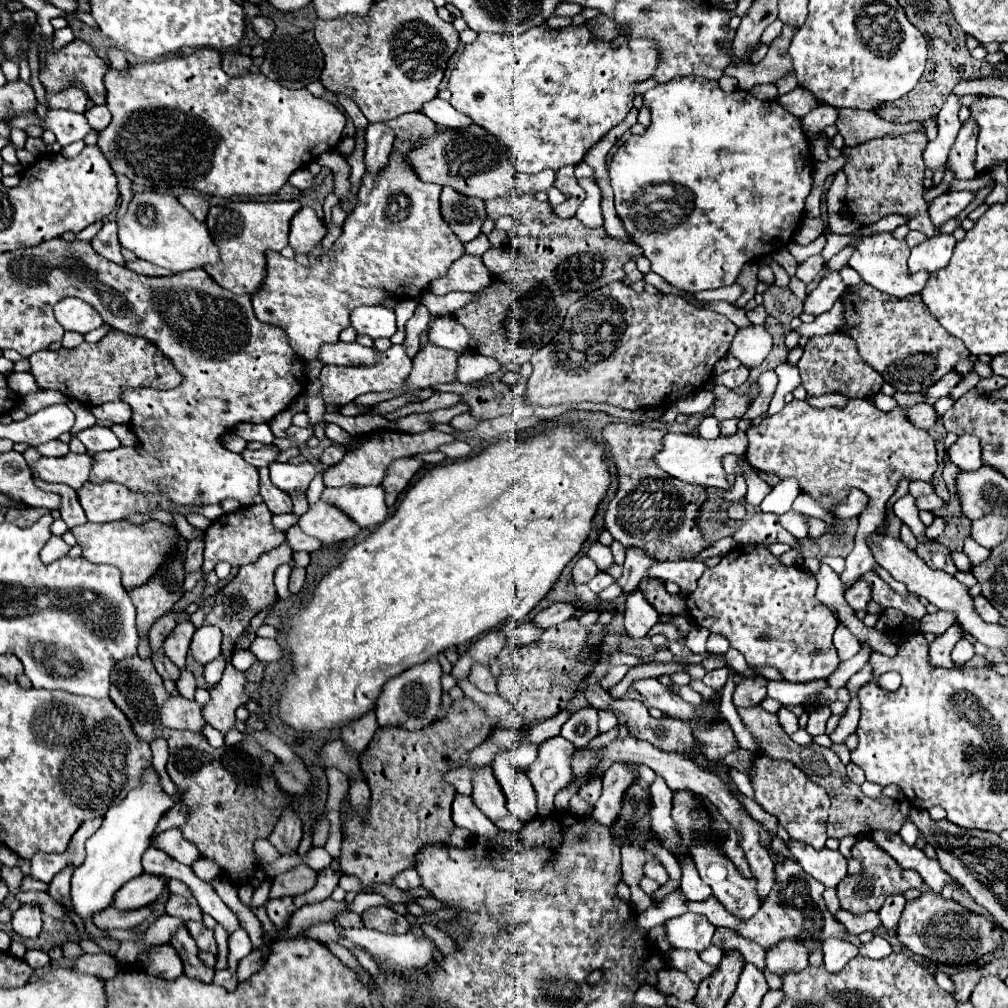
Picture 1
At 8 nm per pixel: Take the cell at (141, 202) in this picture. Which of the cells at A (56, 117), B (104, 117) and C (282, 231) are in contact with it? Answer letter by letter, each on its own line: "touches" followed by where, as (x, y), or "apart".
A: apart
B: apart
C: touches (215, 244)

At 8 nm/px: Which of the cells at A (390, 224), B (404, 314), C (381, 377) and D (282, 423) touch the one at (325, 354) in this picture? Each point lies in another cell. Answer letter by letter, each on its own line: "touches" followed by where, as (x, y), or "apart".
A: touches (324, 343)
B: apart
C: touches (354, 365)
D: apart

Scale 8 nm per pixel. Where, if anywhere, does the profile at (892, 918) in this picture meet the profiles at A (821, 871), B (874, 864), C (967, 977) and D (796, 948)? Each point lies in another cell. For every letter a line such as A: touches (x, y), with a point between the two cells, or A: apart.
A: apart
B: touches (887, 897)
C: apart
D: apart

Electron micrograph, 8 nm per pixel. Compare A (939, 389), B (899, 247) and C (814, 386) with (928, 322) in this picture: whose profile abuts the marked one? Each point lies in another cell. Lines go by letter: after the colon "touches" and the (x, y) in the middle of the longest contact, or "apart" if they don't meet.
A: touches (937, 381)
B: touches (890, 294)
C: touches (860, 356)

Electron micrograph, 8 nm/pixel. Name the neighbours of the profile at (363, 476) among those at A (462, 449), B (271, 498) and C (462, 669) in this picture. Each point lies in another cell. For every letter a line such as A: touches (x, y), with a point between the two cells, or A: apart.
A: touches (446, 443)
B: apart
C: apart

